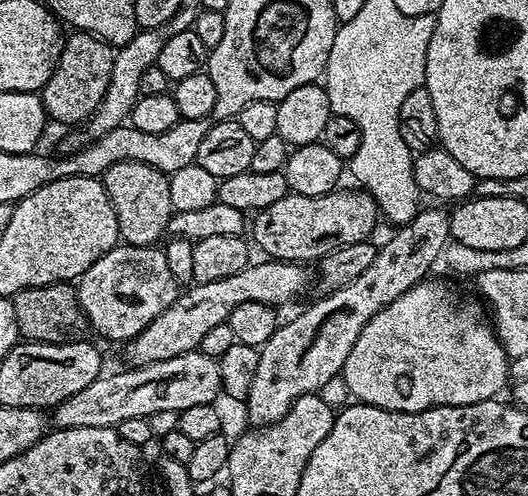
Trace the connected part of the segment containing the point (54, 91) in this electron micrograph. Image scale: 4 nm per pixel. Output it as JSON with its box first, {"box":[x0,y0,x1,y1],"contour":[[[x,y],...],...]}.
{"box":[39,30,114,124],"contour":[[[80,30],[72,33],[73,37],[66,39],[61,45],[61,57],[57,59],[55,70],[51,78],[45,83],[39,95],[45,103],[45,114],[50,121],[58,120],[61,124],[77,124],[89,119],[93,111],[99,106],[103,94],[107,94],[107,86],[111,82],[111,66],[113,65],[114,49],[106,44],[104,40],[93,35],[91,32]]]}

